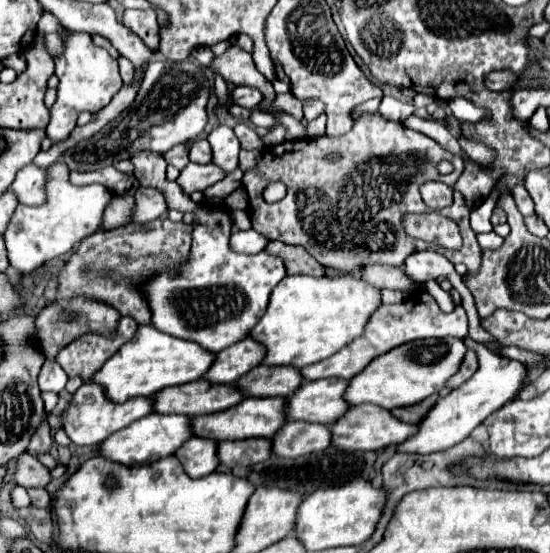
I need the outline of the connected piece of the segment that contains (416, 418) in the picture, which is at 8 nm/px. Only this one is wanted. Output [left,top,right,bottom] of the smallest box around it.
[390,396,438,424]

